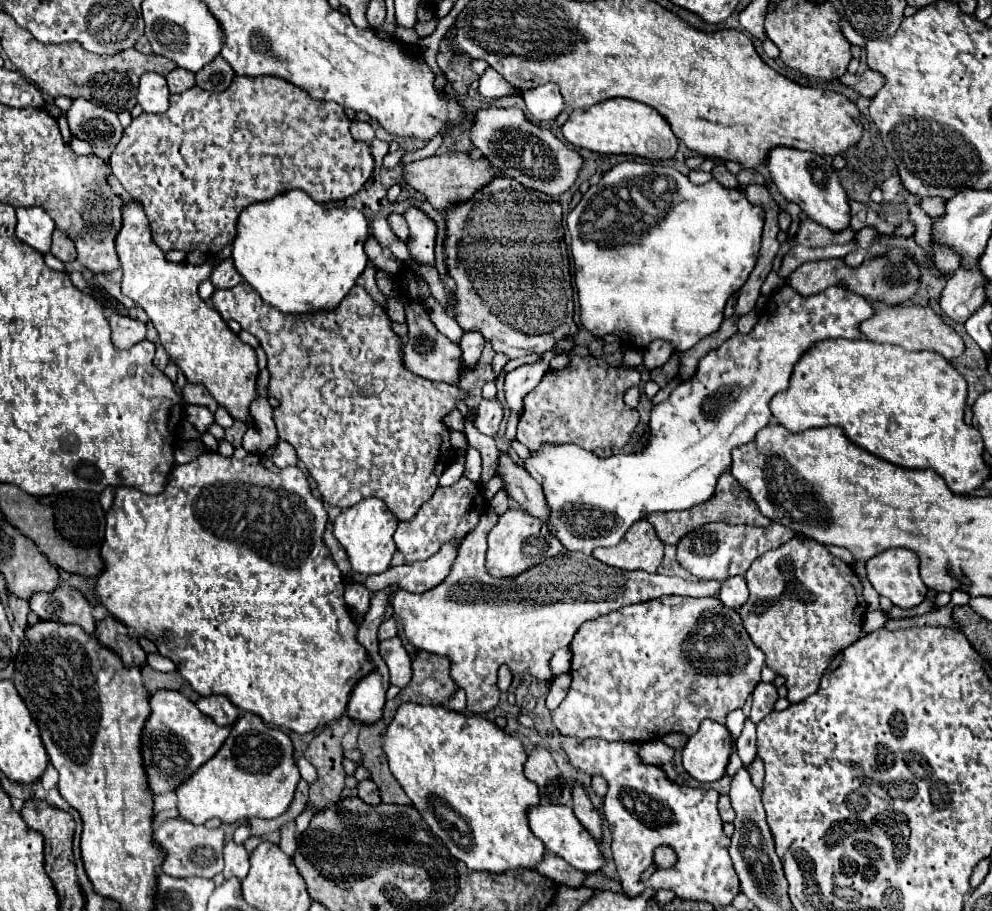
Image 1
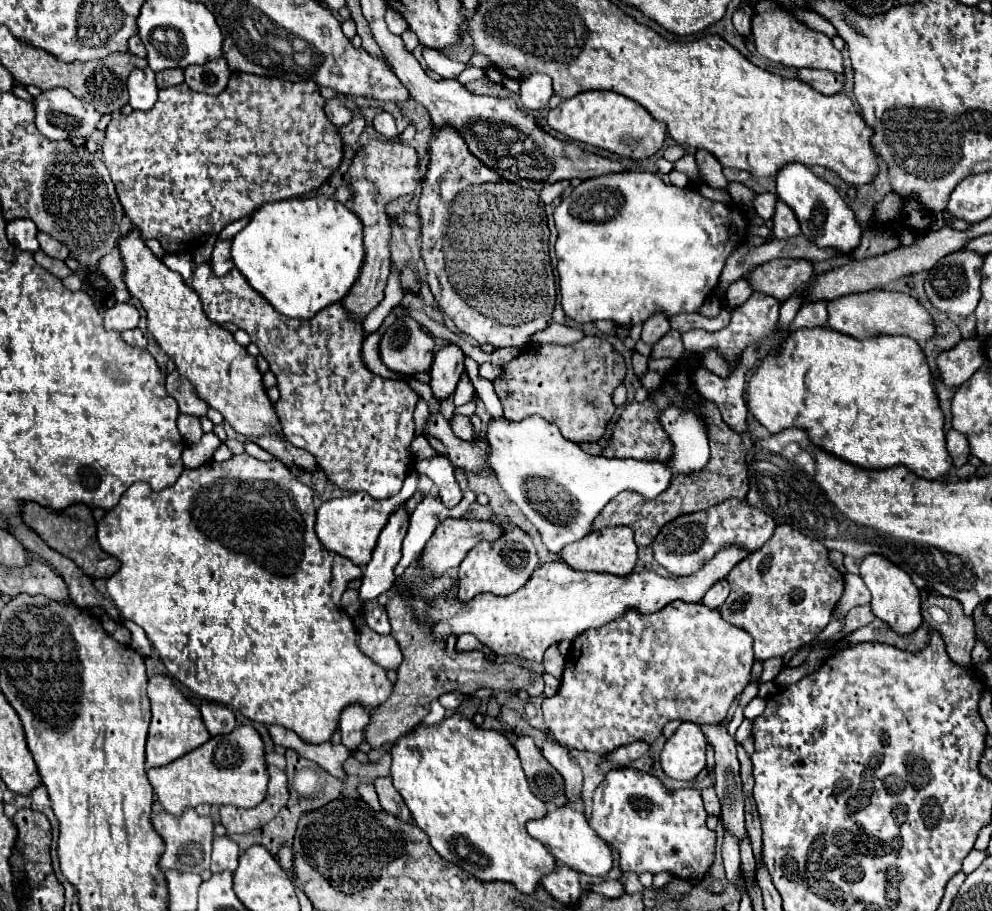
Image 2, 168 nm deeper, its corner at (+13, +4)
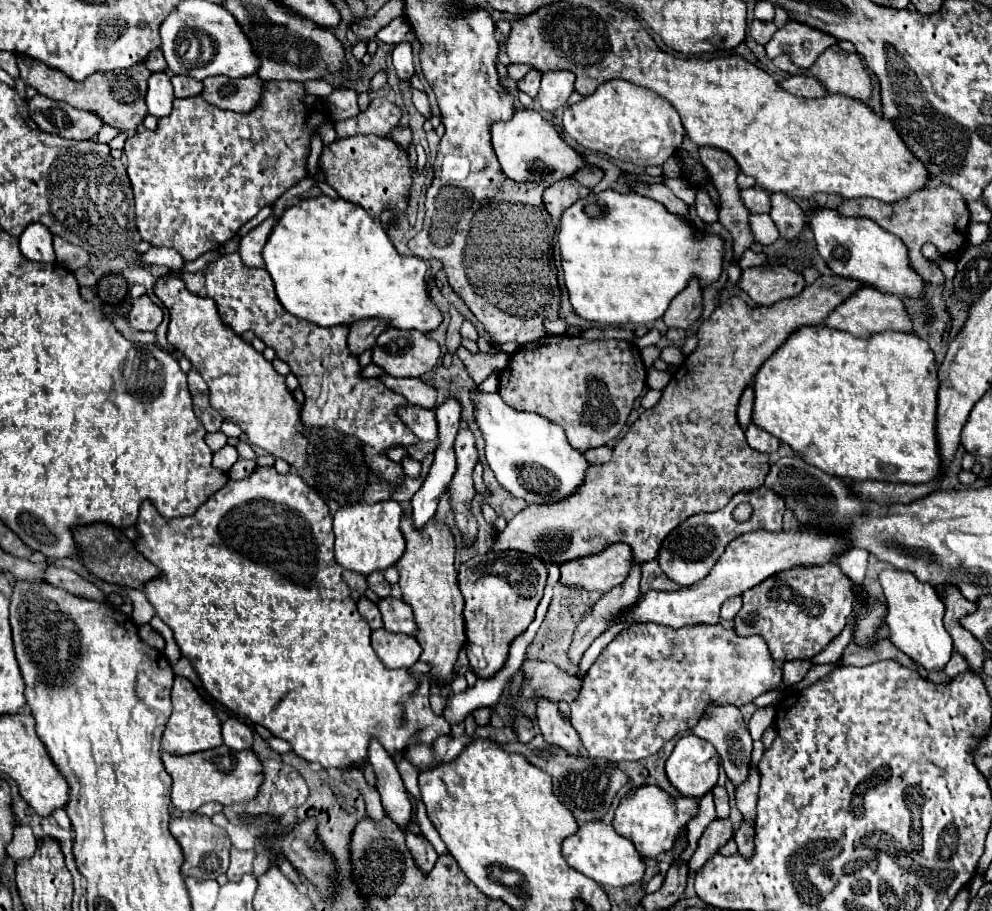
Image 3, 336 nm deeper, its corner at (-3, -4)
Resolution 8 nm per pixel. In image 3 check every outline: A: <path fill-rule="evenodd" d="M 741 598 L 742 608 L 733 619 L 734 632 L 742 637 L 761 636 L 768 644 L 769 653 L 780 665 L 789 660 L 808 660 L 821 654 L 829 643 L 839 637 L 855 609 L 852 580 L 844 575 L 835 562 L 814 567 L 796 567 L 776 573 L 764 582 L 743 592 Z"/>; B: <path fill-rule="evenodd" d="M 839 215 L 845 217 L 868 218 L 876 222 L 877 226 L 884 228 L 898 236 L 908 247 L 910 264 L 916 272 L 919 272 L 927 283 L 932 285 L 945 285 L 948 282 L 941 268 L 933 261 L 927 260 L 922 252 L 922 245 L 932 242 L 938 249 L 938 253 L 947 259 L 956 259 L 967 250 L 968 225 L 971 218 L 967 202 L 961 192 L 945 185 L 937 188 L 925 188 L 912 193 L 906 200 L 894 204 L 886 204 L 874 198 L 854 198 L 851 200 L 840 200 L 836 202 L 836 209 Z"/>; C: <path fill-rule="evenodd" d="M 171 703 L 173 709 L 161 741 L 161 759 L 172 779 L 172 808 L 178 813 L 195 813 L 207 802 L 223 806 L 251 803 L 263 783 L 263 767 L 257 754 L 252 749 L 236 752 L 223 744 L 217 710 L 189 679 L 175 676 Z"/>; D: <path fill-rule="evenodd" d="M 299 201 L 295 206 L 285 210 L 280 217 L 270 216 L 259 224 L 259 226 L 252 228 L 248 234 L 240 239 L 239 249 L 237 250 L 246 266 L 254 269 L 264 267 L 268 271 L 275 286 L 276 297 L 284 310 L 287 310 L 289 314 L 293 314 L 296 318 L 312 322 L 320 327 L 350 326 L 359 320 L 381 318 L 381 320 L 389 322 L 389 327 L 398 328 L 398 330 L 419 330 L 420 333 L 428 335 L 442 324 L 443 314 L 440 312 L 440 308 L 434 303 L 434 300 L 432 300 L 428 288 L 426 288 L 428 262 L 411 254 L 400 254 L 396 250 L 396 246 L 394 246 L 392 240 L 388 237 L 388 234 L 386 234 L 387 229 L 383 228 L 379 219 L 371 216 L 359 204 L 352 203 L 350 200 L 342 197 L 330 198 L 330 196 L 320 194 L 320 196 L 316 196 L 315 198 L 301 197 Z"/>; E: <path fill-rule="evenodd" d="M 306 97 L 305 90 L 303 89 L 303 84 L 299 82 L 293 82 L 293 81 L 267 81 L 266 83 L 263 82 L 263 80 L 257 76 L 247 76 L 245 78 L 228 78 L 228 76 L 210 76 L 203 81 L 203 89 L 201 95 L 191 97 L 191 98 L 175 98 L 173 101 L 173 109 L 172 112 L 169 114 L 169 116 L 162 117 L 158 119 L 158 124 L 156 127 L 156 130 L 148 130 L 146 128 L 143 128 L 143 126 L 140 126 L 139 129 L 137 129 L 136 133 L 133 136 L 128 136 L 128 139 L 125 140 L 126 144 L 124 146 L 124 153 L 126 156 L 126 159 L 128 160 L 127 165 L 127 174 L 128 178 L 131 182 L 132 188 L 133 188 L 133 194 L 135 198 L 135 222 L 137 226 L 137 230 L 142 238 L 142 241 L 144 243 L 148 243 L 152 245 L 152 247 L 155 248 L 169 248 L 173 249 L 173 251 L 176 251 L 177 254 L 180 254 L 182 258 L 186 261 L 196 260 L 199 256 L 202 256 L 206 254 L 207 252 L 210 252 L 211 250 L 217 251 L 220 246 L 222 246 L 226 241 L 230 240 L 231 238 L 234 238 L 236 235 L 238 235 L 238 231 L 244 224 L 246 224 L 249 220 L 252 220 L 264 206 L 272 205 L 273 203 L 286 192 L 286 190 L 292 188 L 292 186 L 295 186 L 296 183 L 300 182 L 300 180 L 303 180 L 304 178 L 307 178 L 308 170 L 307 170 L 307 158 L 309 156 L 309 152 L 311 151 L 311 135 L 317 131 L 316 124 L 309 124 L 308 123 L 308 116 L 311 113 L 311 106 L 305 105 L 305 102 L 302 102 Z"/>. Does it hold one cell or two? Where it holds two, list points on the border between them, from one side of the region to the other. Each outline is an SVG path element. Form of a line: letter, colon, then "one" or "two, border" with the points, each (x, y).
A: one
B: one
C: two, border (222, 744), (181, 755), (173, 754), (167, 750), (163, 751)
D: two, border (278, 218), (260, 253), (264, 266)
E: two, border (265, 83), (259, 103), (245, 113), (217, 107), (206, 101), (201, 94)

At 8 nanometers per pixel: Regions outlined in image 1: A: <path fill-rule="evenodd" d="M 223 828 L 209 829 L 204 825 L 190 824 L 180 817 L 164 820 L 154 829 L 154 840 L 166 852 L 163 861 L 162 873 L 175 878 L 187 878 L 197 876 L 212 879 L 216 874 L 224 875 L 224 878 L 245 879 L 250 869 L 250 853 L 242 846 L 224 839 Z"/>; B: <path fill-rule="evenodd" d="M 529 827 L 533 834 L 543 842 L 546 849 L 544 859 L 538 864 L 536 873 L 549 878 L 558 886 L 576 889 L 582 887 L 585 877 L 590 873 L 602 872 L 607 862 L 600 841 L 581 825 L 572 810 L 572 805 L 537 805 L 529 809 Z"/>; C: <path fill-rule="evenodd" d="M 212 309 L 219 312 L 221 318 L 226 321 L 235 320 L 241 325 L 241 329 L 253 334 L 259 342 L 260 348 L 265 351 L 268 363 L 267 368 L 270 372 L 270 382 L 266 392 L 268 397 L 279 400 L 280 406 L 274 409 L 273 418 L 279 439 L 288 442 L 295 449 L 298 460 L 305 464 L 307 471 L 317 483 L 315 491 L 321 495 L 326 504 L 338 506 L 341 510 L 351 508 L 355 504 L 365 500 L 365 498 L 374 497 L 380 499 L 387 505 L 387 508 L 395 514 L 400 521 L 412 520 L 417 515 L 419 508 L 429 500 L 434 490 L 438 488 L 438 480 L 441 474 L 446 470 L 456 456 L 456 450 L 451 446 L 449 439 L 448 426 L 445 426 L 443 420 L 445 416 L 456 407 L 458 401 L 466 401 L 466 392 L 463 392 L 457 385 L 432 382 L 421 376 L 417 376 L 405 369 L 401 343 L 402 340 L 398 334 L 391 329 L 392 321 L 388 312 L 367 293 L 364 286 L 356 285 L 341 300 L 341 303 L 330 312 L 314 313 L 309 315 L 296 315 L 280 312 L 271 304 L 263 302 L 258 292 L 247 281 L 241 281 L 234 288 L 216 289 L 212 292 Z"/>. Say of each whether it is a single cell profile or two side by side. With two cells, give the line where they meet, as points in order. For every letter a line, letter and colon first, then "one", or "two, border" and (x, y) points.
A: two, border (226, 843), (223, 846), (222, 852), (222, 871)
B: two, border (546, 851), (548, 850), (558, 855), (586, 874)
C: one

